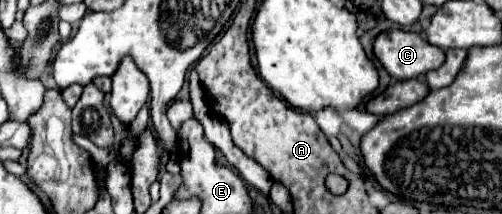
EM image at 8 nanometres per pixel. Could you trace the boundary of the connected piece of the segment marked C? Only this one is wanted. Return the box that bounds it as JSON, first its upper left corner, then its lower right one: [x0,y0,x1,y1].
[374,30,444,80]

